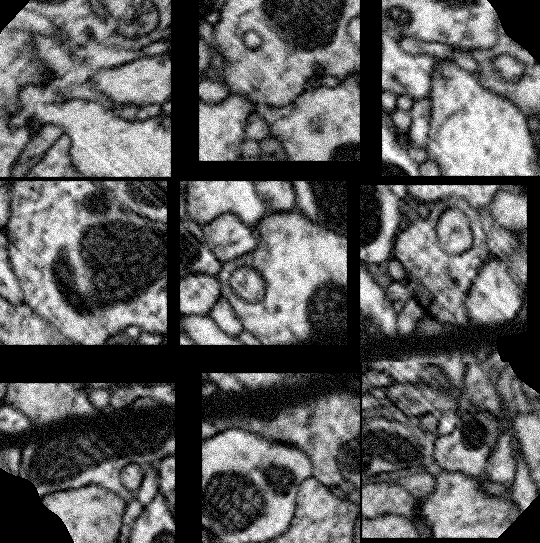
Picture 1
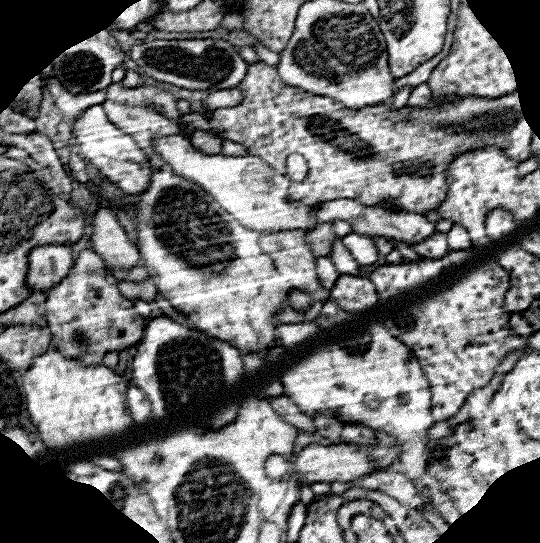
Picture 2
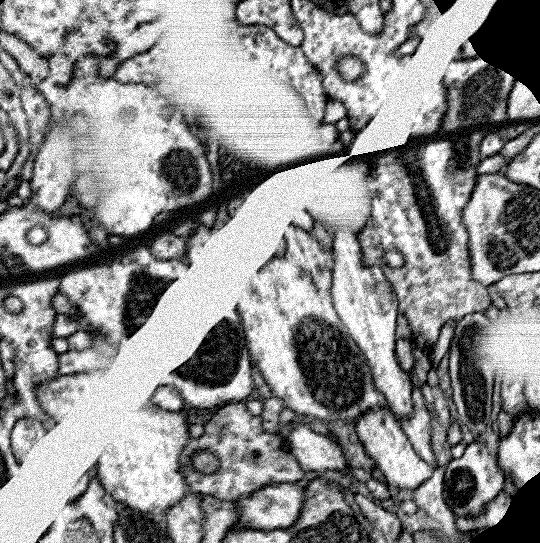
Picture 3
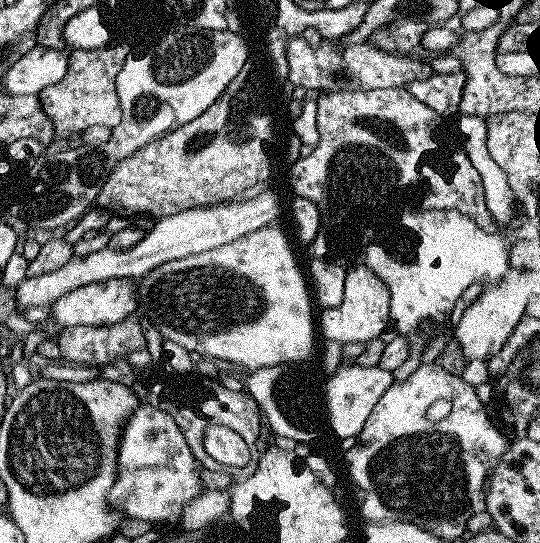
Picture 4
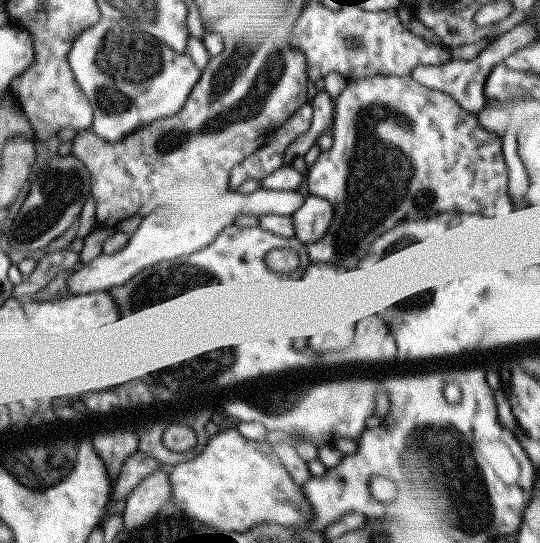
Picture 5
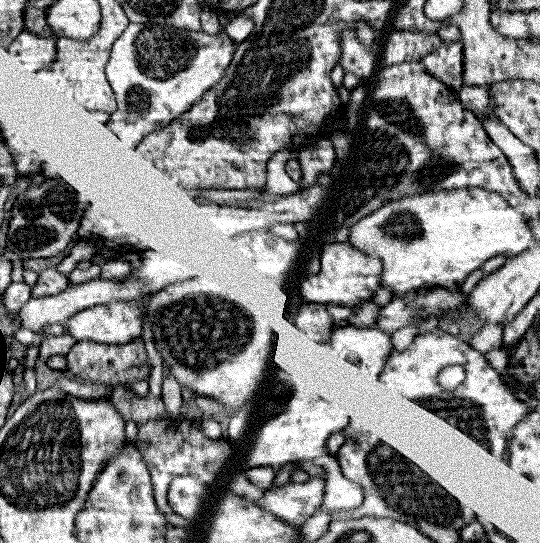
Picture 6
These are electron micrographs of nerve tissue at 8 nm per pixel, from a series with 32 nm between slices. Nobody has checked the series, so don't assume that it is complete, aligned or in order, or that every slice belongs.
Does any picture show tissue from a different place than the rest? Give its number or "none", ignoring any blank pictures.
none

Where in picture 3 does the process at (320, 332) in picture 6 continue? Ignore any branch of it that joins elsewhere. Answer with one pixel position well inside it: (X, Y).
(166, 246)

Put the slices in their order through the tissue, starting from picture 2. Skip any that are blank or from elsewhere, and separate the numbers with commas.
2, 3, 5, 1, 4, 6

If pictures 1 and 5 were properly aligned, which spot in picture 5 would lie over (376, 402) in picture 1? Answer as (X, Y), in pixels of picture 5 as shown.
(75, 240)

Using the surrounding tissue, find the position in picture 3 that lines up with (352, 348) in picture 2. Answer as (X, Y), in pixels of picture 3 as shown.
(167, 170)

